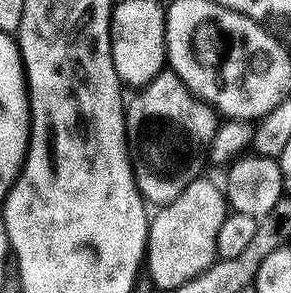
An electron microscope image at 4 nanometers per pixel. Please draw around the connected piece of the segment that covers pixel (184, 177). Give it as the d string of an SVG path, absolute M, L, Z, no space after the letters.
M163 70L144 88L140 89L136 93L137 96L134 100L128 101L125 110L125 140L129 143L129 160L133 163L133 177L137 183L137 189L141 191L142 196L150 205L160 206L162 204L169 204L175 198L179 198L179 194L183 194L183 190L187 190L187 186L195 179L198 179L202 175L201 172L204 168L207 168L207 157L209 154L209 147L211 146L213 139L217 134L217 128L219 125L219 116L215 111L212 104L206 102L198 93L192 92L187 85L184 84L178 77L176 72L172 70Z

